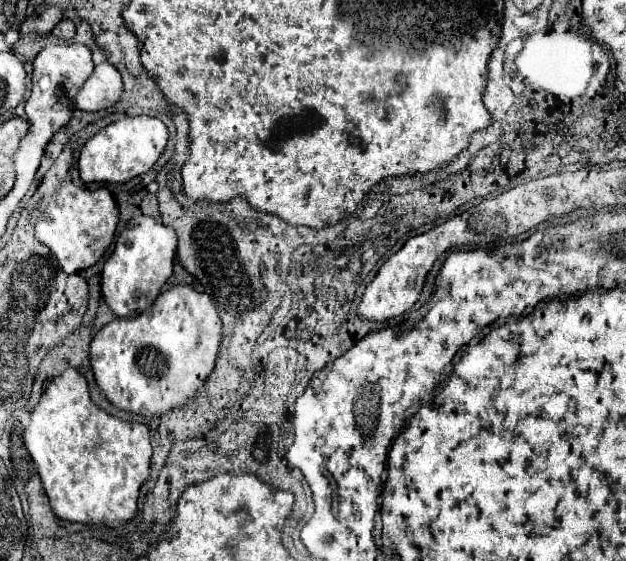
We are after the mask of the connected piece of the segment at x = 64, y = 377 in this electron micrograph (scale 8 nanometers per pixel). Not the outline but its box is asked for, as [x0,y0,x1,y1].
[22,367,150,527]

